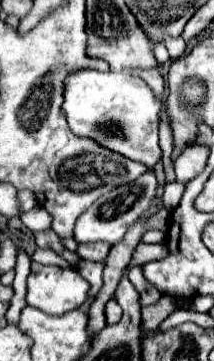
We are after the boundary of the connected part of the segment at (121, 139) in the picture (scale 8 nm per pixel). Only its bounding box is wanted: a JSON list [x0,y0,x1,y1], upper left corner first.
[64,70,162,168]

